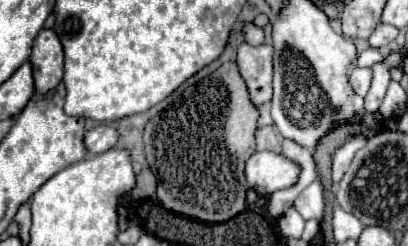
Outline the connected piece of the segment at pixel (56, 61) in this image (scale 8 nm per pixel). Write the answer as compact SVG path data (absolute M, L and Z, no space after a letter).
M40 30L34 38L32 54L30 54L34 86L38 94L46 94L54 90L64 76L64 52L62 44L54 30Z

